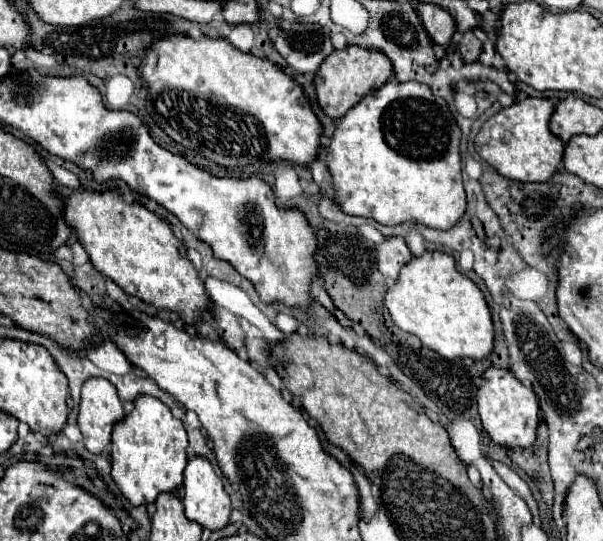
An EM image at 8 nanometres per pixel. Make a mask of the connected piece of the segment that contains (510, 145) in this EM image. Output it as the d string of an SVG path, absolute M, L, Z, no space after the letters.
M526 98L522 102L514 102L508 108L492 114L480 128L474 138L476 152L502 176L520 182L546 182L558 164L562 162L564 144L556 138L550 128L550 114L554 110L554 102L548 98Z

